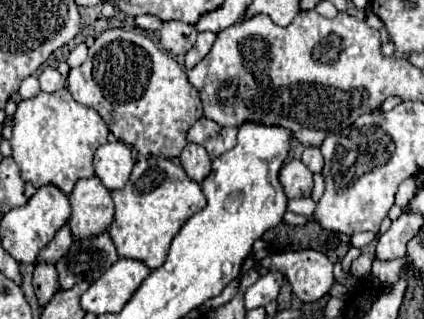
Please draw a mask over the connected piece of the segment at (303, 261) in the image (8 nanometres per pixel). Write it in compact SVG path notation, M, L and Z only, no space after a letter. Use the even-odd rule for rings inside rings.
M316 250L270 254L260 264L268 270L282 272L288 278L292 292L302 302L320 300L336 282L332 274L332 262Z

